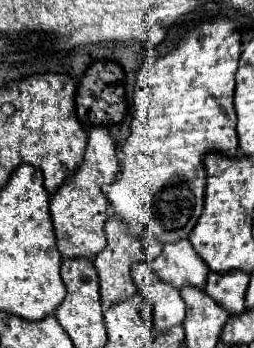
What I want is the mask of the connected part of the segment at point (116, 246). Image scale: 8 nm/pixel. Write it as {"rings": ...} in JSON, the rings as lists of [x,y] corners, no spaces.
{"rings":[[[110,218],[106,222],[106,248],[94,258],[94,268],[98,272],[98,278],[100,278],[100,296],[102,296],[102,306],[104,308],[110,308],[112,304],[120,302],[120,300],[126,300],[128,296],[134,296],[136,294],[136,286],[132,282],[132,276],[130,276],[130,266],[136,264],[136,262],[154,262],[154,258],[162,252],[162,244],[158,240],[136,240],[134,236],[128,236],[124,232],[124,224],[120,224],[120,220],[116,218]]]}

